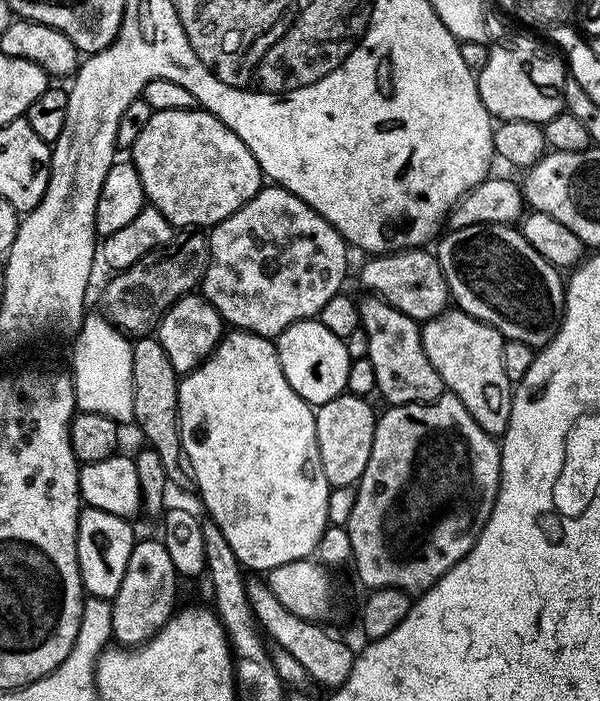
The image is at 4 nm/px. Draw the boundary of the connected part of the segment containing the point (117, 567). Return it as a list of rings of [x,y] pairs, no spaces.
[[[85,507],[81,511],[76,535],[76,553],[78,554],[80,580],[84,583],[84,590],[88,596],[97,596],[110,602],[118,594],[118,586],[122,586],[122,578],[126,574],[126,562],[130,562],[132,545],[138,539],[137,533],[132,533],[132,528],[128,524],[131,523],[125,517],[106,514],[106,510]]]

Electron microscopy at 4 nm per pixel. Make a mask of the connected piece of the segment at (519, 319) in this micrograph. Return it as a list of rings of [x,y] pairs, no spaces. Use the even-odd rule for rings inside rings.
[[[475,224],[445,231],[439,240],[440,245],[434,248],[434,255],[442,266],[451,299],[459,311],[494,326],[505,340],[526,342],[534,350],[543,348],[551,340],[562,315],[566,284],[562,279],[561,269],[546,262],[546,258],[542,258],[542,254],[534,250],[534,246],[530,246],[530,242],[526,242],[526,238],[520,233],[519,227],[507,224]],[[528,299],[532,299],[532,309],[529,312]]]

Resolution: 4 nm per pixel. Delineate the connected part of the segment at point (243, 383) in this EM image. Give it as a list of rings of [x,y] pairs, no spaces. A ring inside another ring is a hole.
[[[239,330],[229,331],[221,336],[216,349],[195,370],[187,373],[180,380],[178,406],[180,407],[180,441],[186,458],[190,458],[190,466],[196,479],[195,491],[200,492],[201,498],[204,499],[204,508],[208,511],[205,513],[216,523],[218,530],[222,530],[222,534],[226,534],[226,542],[230,542],[230,550],[234,550],[241,565],[248,570],[253,568],[256,571],[253,573],[266,574],[274,566],[282,566],[286,562],[311,557],[319,549],[322,534],[330,526],[330,520],[328,520],[330,485],[326,474],[322,474],[322,458],[318,454],[316,413],[313,405],[306,403],[292,389],[290,382],[286,382],[275,343],[267,336]]]

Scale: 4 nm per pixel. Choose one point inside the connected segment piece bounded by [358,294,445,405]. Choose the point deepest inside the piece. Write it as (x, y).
(403, 374)

